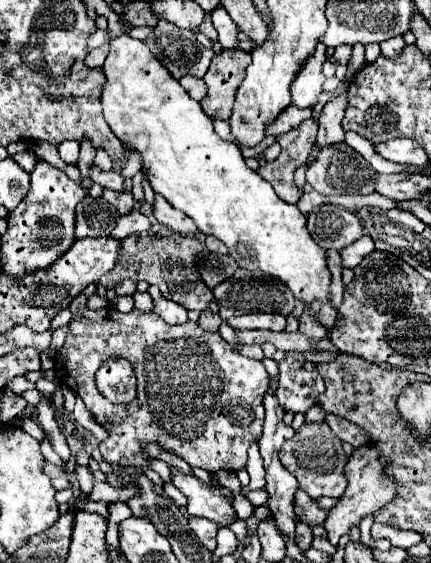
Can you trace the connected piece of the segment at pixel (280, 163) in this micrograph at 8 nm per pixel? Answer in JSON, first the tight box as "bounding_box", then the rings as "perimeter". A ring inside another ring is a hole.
{"bounding_box":[258,118,318,204],"perimeter":[[[308,118],[294,130],[276,136],[276,142],[282,146],[280,156],[274,162],[258,168],[258,174],[268,180],[276,194],[288,204],[296,204],[300,198],[300,190],[294,184],[294,172],[308,160],[312,152],[318,132],[316,124],[318,122],[314,118]]]}

